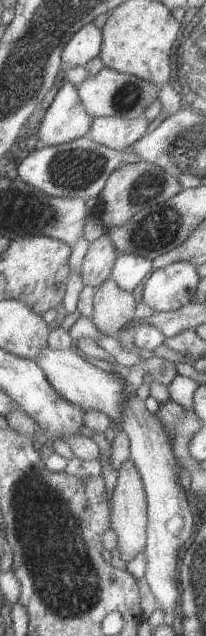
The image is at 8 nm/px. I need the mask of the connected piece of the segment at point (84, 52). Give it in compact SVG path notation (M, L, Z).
M88 24L67 43L64 54L64 71L76 66L86 66L90 60L101 57L104 52L105 34L103 28Z

